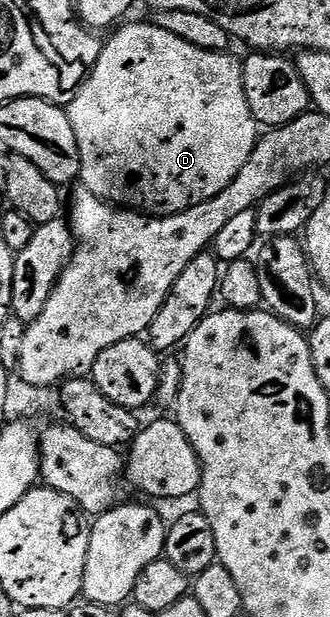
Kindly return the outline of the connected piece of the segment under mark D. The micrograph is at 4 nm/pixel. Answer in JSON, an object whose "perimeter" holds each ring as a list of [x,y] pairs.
{"perimeter":[[[147,23],[143,33],[106,38],[97,63],[66,106],[73,135],[77,135],[82,176],[103,181],[102,192],[108,198],[151,215],[180,213],[225,191],[261,136],[245,99],[240,58],[231,56],[230,52],[201,51],[153,23]]]}

